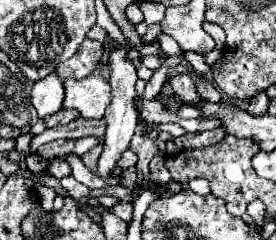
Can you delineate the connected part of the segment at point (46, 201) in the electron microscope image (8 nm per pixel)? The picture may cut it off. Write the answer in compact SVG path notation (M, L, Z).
M39 186L36 189L39 196L40 205L45 209L45 211L53 210L53 200L57 193L54 189L47 186Z

